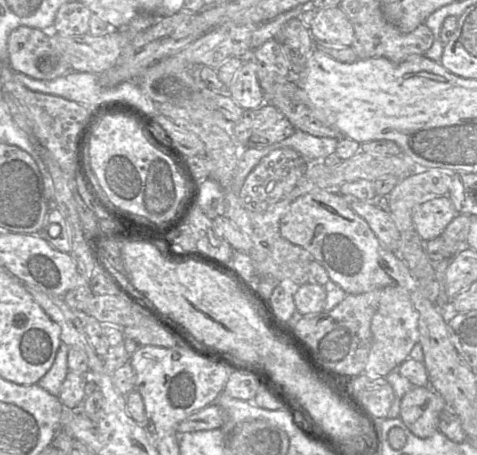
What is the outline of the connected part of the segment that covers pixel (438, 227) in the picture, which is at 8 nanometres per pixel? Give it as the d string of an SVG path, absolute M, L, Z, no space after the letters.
M448 195L431 196L415 207L413 224L418 235L428 241L439 237L457 214Z

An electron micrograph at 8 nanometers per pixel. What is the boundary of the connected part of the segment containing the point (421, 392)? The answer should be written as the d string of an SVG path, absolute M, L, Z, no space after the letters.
M430 384L413 387L401 399L399 418L413 435L425 439L438 431L439 415L446 407Z

